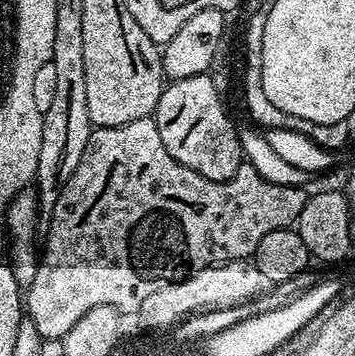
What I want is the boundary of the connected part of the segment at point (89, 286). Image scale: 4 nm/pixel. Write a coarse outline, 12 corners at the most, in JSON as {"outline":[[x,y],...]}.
{"outline":[[155,118],[98,127],[42,243],[26,317],[248,261],[304,187],[186,169]]}

